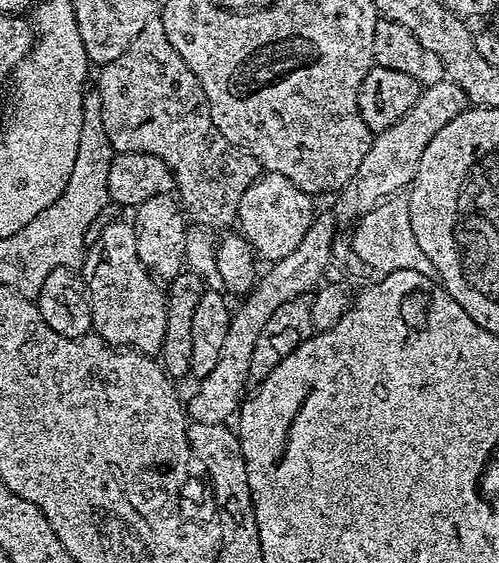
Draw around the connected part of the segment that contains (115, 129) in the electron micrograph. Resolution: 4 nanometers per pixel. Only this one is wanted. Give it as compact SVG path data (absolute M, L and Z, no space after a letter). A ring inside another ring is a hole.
M159 19L149 22L149 26L133 38L129 50L125 50L121 58L102 65L98 72L101 122L105 122L105 134L109 134L111 147L116 152L144 152L161 158L175 176L175 192L184 213L194 223L203 224L208 230L227 228L230 224L232 227L239 219L241 196L261 175L259 163L253 154L233 146L233 142L213 126L209 102L205 90L201 90L201 82L197 82L197 74L193 74L193 70L185 66L185 58L173 50Z

